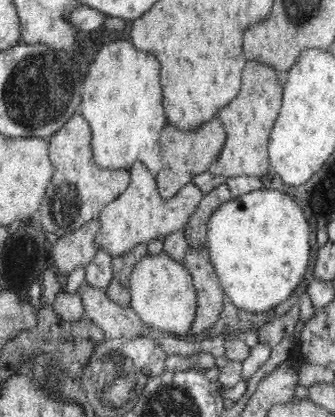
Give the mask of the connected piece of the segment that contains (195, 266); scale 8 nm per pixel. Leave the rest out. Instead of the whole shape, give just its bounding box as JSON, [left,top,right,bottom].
[184,247,225,337]

